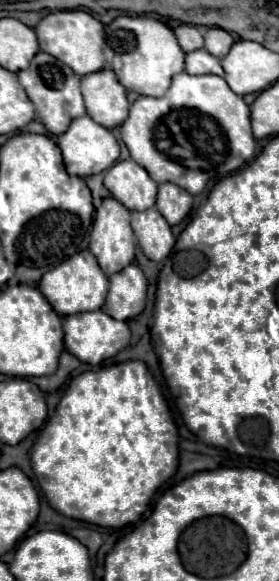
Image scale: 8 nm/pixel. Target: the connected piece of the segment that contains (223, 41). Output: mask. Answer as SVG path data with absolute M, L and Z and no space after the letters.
M208 28L208 32L204 34L204 50L216 54L216 58L224 58L232 44L234 44L232 36L222 28Z

